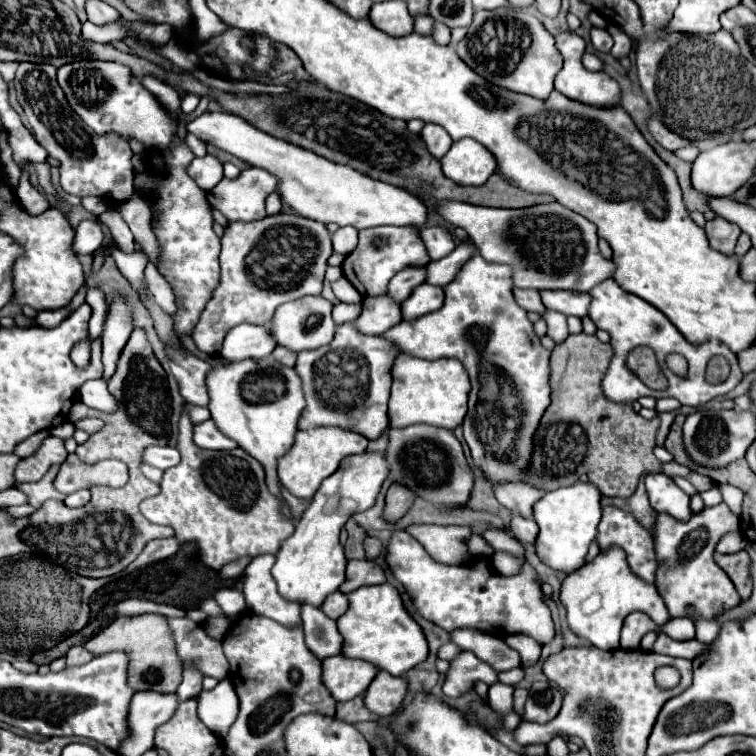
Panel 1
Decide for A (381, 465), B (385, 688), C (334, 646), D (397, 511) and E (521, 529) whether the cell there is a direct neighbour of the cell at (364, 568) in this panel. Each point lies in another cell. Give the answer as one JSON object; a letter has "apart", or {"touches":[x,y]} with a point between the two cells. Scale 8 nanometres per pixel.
{"A":{"touches":[345,576]},"B":"apart","C":"apart","D":"apart","E":"apart"}

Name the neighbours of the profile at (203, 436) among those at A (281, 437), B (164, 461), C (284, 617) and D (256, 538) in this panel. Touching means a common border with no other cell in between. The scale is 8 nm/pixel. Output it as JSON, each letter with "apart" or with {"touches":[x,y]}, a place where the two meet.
{"A":{"touches":[223,432]},"B":"apart","C":"apart","D":{"touches":[207,448]}}

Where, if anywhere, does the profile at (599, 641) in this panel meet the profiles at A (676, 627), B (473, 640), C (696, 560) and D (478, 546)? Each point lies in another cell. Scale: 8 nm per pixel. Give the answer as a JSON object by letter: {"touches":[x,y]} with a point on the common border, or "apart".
{"A":{"touches":[665,623]},"B":"apart","C":{"touches":[664,600]},"D":"apart"}

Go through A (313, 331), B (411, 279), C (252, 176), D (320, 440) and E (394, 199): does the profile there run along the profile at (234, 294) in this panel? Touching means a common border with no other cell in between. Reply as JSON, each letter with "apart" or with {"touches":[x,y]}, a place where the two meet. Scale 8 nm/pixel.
{"A":{"touches":[290,301]},"B":"apart","C":{"touches":[247,221]},"D":"apart","E":{"touches":[311,218]}}

